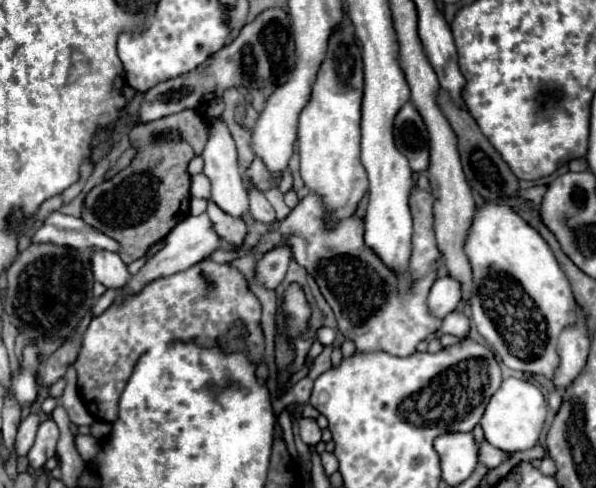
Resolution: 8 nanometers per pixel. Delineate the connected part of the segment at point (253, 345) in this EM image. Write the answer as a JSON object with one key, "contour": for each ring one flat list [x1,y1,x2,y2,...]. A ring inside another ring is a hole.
{"contour":[[201,261,181,273,175,273,171,277,157,279,149,283,139,295,125,299,123,303,113,303,103,315,95,317,91,325,87,327,83,335,83,345,79,351,79,357,75,361,77,377,79,377,79,391,83,395,83,403,89,409,89,413,97,421,107,421,113,423,117,419,117,407,119,407,119,397,127,385,127,379,131,377,131,371,137,363,137,359,151,349,157,343,169,343,169,341,191,341,197,339,201,345,211,345,215,339,221,339,221,345,225,345,229,351,235,351,239,347,245,347,249,353,249,359,255,363,261,363,263,359,263,331,261,331,261,303,259,299,249,291,247,281,243,275,229,267,229,265,219,265,213,261],[241,319,245,323,245,329,249,331,247,339,241,339,241,331,233,327,233,323]]}

